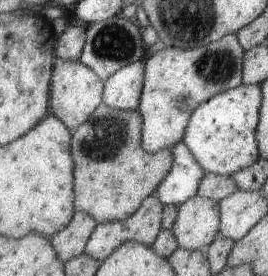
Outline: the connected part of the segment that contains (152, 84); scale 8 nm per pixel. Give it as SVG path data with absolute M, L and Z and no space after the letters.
M235 34L198 48L180 50L164 47L144 61L144 80L136 111L142 119L141 147L149 153L172 148L182 137L191 112L215 94L242 83L244 49Z

